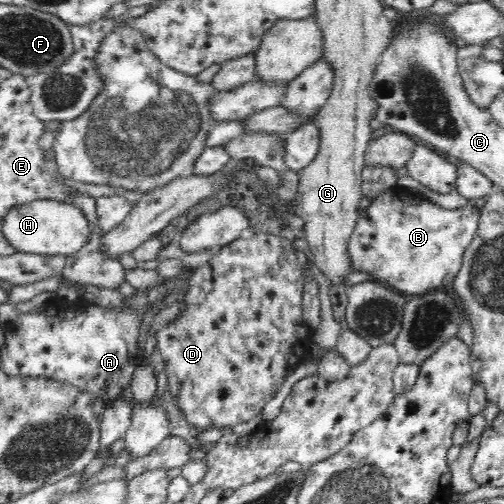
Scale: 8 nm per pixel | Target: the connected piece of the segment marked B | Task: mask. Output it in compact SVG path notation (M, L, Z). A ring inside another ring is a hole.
M394 185L376 196L370 205L359 212L358 220L347 240L346 252L350 259L351 270L365 272L379 285L389 287L398 293L411 297L426 292L434 292L444 286L450 286L459 271L466 247L471 243L478 228L481 209L474 203L464 208L447 210L441 208L405 187Z

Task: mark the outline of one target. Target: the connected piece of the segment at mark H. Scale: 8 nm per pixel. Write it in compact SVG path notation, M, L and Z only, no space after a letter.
M40 199L14 206L2 217L1 231L16 248L31 254L72 257L90 241L92 227L84 211L56 199Z

